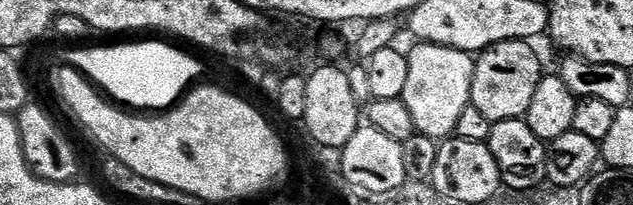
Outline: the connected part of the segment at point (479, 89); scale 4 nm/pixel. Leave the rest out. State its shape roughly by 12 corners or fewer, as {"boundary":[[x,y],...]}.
{"boundary":[[526,39],[475,59],[471,106],[524,118],[545,68]]}

